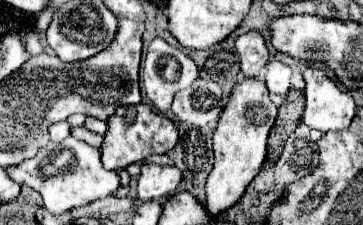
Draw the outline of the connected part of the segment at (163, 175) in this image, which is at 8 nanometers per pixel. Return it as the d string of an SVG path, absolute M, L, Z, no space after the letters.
M143 164L137 196L139 200L163 200L171 196L181 182L181 170L177 166Z

